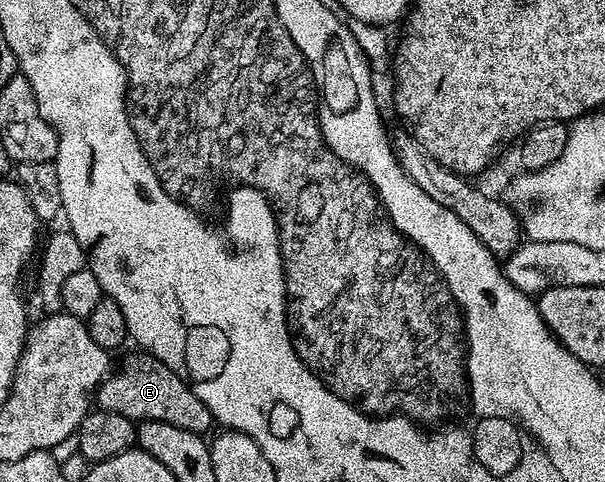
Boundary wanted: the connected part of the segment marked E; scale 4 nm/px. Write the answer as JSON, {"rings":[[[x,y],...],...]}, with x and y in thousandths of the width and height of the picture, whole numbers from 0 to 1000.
{"rings":[[[221,728],[221,734],[190,763],[159,809],[160,846],[192,853],[212,871],[263,873],[284,878],[284,886],[304,886],[319,898],[345,900],[347,882],[355,880],[354,863],[317,820],[317,811],[264,745],[240,728]]]}

